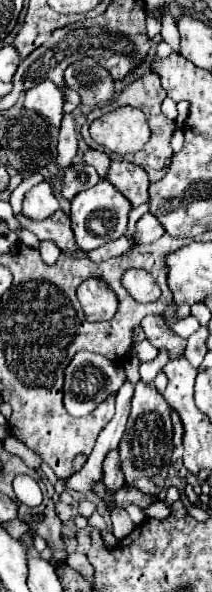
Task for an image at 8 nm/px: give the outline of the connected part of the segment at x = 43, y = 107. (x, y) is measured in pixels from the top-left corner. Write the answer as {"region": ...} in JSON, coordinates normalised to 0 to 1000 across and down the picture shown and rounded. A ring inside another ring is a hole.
{"region":[[[203,135],[184,145],[127,152],[118,182],[193,193],[250,213],[278,213],[297,199],[297,159],[241,135]]]}

